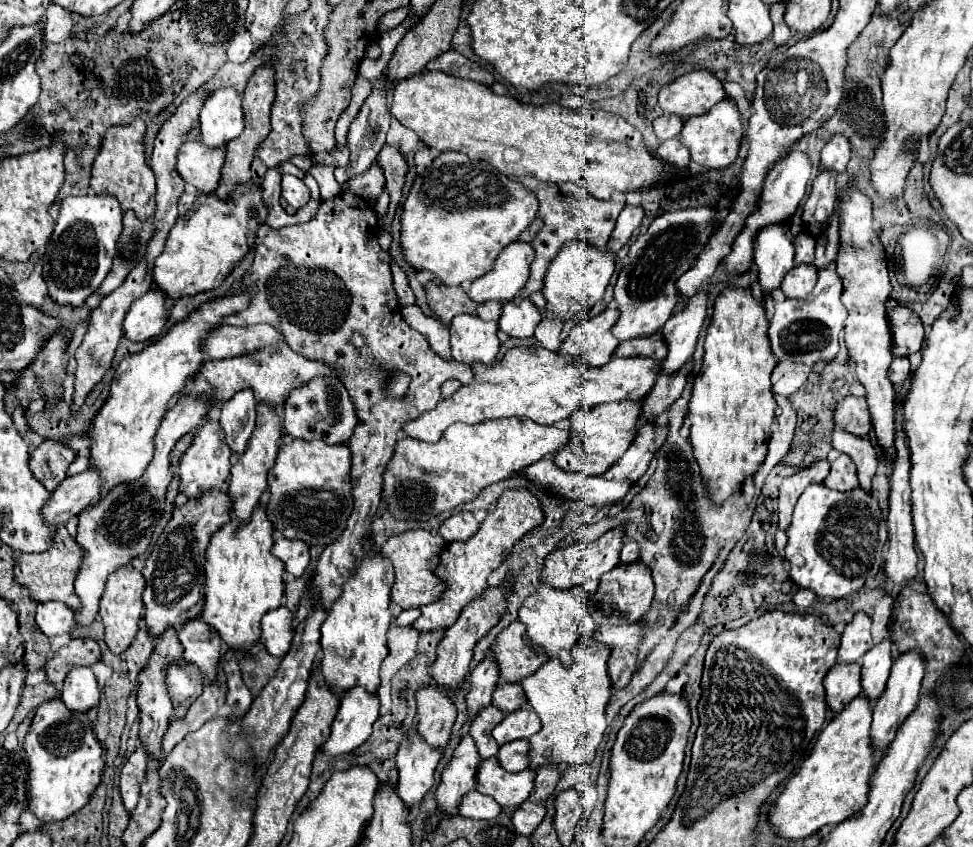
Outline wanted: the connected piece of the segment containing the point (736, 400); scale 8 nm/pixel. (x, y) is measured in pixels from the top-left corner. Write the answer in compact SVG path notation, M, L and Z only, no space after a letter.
M728 286L714 300L702 372L694 380L688 414L692 420L690 442L694 456L708 486L708 496L716 504L724 502L748 476L756 474L766 458L766 440L776 410L770 384L776 356L772 356L766 330L764 304L752 296L750 288Z

